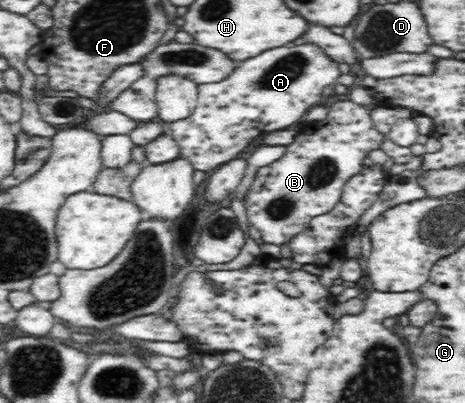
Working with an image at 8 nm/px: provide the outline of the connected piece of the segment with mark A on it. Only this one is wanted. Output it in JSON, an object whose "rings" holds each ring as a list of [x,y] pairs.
{"rings":[[[309,41],[301,45],[292,43],[262,51],[255,57],[236,62],[233,71],[229,71],[229,75],[225,75],[225,79],[217,80],[217,83],[197,84],[195,111],[188,118],[171,122],[169,125],[170,137],[177,142],[180,157],[185,158],[194,170],[207,172],[235,159],[237,153],[252,148],[251,143],[255,139],[297,125],[308,109],[321,103],[323,89],[336,83],[341,75],[338,64],[318,45]]]}

